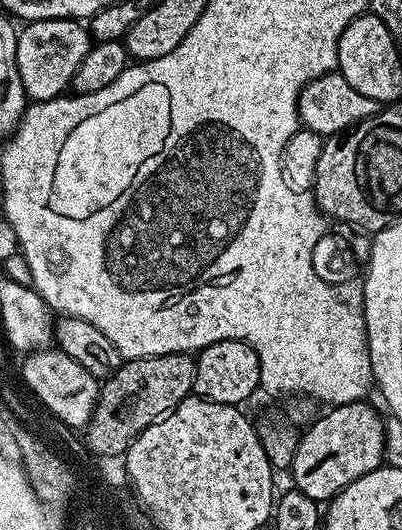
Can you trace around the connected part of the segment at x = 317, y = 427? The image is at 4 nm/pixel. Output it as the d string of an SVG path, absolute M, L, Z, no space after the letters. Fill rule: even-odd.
M362 400L328 408L327 414L315 417L302 430L289 476L295 480L292 481L294 488L309 495L309 499L330 502L349 483L384 464L384 418L367 404L366 400Z

